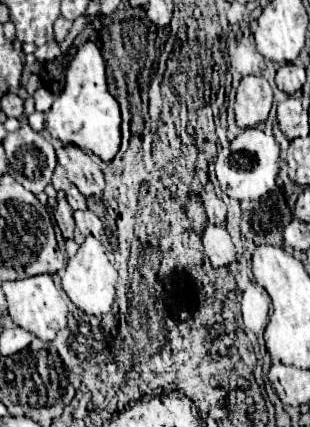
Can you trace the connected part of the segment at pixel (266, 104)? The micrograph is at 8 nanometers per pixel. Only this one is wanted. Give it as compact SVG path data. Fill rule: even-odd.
M244 76L236 90L236 126L252 128L268 118L273 90L264 76Z

